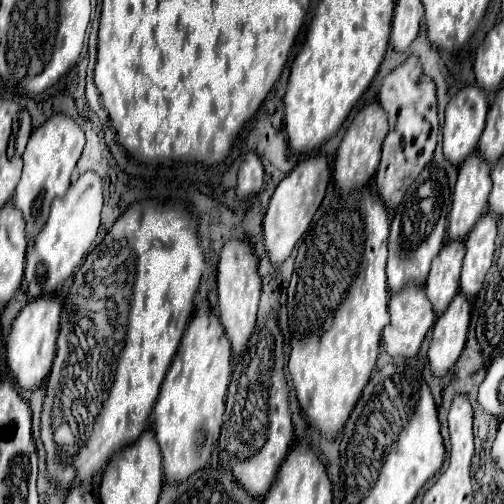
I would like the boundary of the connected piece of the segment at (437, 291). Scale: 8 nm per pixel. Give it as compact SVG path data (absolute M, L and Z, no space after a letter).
M448 241L438 253L438 257L432 261L432 269L424 289L436 315L444 313L444 309L448 309L448 301L452 301L452 297L458 293L462 259L464 259L464 243Z

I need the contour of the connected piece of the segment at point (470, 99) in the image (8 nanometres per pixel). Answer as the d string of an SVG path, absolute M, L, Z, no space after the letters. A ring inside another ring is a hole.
M466 85L450 99L444 119L444 155L452 165L458 167L476 149L486 113L488 99L478 85Z

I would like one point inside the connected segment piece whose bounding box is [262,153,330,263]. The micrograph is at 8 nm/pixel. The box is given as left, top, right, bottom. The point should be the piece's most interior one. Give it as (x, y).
(298, 196)

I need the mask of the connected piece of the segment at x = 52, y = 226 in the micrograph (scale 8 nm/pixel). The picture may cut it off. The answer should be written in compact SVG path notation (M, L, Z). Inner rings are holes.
M84 173L72 181L68 193L62 199L56 199L50 209L50 217L44 229L38 233L34 245L26 253L26 271L24 281L30 297L52 295L64 285L64 281L82 265L92 241L96 239L100 227L102 211L102 181L96 173Z

